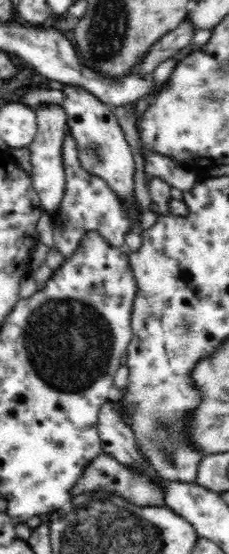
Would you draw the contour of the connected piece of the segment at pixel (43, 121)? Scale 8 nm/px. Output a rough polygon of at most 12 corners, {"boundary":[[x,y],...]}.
{"boundary":[[39,104],[29,175],[43,212],[65,196],[63,107]]}

